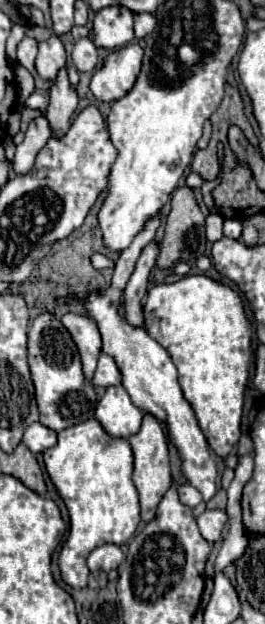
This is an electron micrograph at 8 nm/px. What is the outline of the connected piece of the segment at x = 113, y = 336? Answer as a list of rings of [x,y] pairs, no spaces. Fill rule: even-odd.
[[[154,217],[154,221],[150,221],[150,225],[146,225],[146,229],[142,233],[138,233],[138,237],[134,237],[132,245],[128,249],[124,249],[120,259],[116,261],[112,285],[100,293],[96,293],[96,291],[90,293],[86,299],[86,309],[100,329],[100,335],[104,341],[102,351],[108,353],[110,357],[114,357],[114,361],[122,373],[122,385],[128,391],[128,395],[132,397],[134,405],[142,413],[154,415],[160,423],[166,425],[168,439],[176,447],[176,451],[182,459],[182,473],[184,473],[186,481],[194,489],[200,491],[204,501],[210,501],[210,497],[217,492],[218,471],[216,463],[210,457],[208,443],[206,443],[206,437],[198,425],[198,419],[196,419],[190,403],[184,399],[184,393],[182,393],[180,383],[178,383],[176,365],[172,363],[168,351],[162,345],[158,345],[142,327],[130,329],[130,325],[126,325],[126,321],[122,321],[122,313],[120,313],[120,297],[122,297],[122,291],[126,287],[126,281],[134,271],[134,265],[140,257],[140,251],[154,239],[154,233],[158,227],[160,227],[160,217]]]

